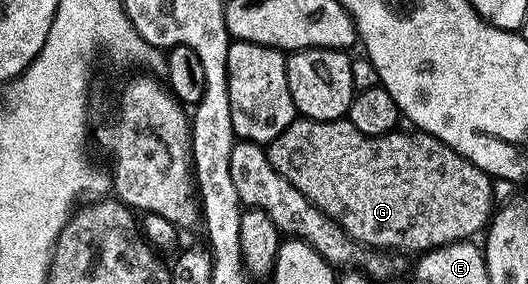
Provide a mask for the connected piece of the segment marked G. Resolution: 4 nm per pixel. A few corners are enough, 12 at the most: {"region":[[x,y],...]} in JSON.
{"region":[[296,118],[272,166],[375,250],[470,240],[494,180],[426,132]]}

